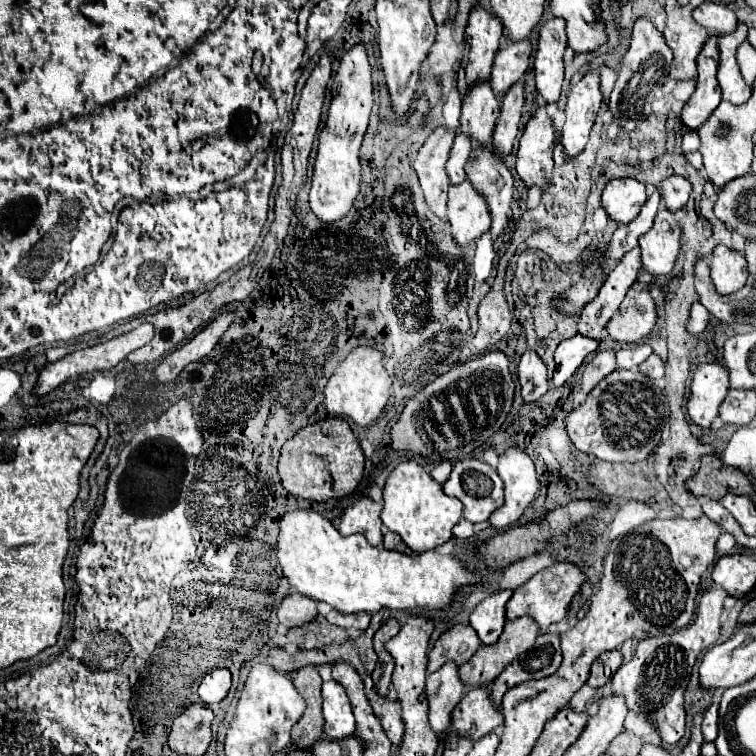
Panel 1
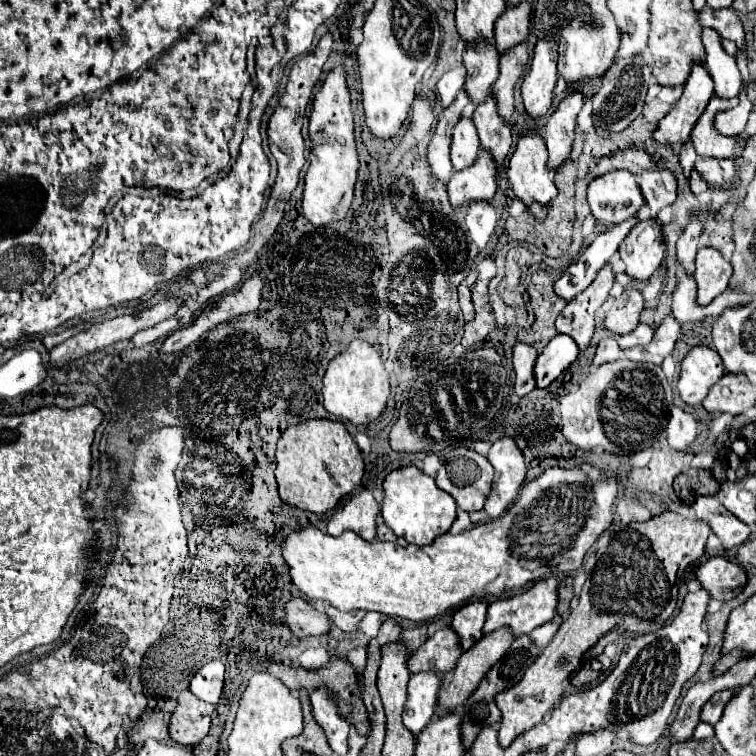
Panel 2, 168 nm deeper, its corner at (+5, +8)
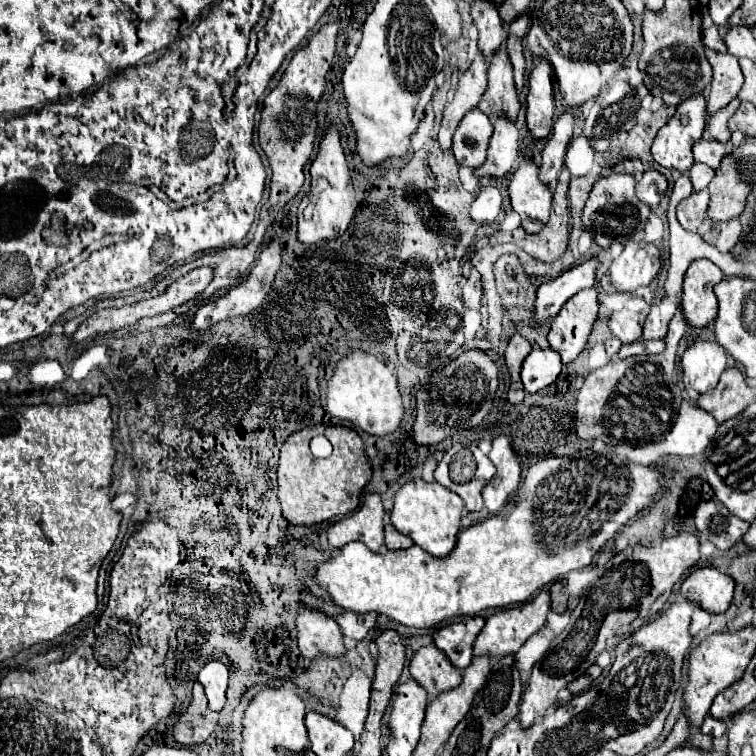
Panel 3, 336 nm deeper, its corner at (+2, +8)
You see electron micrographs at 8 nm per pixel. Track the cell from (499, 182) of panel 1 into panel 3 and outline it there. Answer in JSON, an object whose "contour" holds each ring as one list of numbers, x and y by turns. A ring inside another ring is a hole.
{"contour":[[500,48,496,56,492,56,488,66,488,88,478,104,478,108,488,114,488,118,496,120,496,116,508,116,516,122,516,114,520,110,514,80,512,80,512,64,506,56,506,50]]}

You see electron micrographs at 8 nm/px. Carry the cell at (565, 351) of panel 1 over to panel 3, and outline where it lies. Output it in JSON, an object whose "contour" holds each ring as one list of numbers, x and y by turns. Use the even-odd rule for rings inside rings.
{"contour":[[552,348,546,350,532,350,522,364,522,382,526,392,538,392,550,386,558,374,562,372,560,354]]}

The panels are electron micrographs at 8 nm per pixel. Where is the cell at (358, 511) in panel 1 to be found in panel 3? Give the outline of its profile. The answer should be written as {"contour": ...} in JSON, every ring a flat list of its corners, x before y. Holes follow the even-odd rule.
{"contour":[[366,494,356,510,330,524,328,542,334,548,342,548,352,540,360,540,372,552,380,552,380,546,384,542,382,518,384,508,380,502,380,494]]}

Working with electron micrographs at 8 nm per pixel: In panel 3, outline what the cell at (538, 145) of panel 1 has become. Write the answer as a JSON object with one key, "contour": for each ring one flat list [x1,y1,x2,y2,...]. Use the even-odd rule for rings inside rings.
{"contour":[[524,158,518,170,512,174,510,182,510,200,512,208,522,218,532,218,540,222,548,222,552,192,538,178,538,166,532,158]]}

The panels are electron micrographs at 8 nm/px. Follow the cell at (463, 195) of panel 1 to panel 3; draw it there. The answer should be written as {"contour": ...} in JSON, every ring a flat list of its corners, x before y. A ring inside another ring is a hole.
{"contour":[[494,120,494,132,488,146,488,158,480,168,474,168,474,176,478,178,500,178,508,174,518,164,518,130,506,120]]}

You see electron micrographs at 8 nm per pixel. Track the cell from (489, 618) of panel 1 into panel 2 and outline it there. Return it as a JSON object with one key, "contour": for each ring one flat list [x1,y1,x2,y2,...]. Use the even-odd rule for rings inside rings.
{"contour":[[473,602,453,614,449,626,453,628,453,632,457,632,463,652,469,650,473,644,477,644,479,638,483,636,481,628,485,622,485,612,487,612,485,602]]}

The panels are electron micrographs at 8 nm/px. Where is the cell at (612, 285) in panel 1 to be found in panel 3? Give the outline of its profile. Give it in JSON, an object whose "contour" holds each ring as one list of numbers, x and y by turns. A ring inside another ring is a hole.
{"contour":[[592,286,568,300,562,312,552,320,548,342,560,352,564,364,574,362,586,348,592,324,598,318,598,308,598,286]]}

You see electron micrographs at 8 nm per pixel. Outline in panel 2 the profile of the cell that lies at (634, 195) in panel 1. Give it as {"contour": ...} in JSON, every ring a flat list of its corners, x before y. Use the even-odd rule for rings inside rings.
{"contour":[[613,170,595,178,587,188,587,202,595,220,605,228,637,216,645,204,635,176,627,170]]}

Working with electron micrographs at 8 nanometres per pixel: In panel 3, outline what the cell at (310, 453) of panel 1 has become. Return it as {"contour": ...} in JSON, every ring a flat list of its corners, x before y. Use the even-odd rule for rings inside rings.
{"contour":[[314,424,288,436,280,448,278,466,278,498,284,518,294,524,318,524,334,516,344,516,358,506,358,498,370,480,372,468,364,452,360,436,348,426,324,426],[316,434,328,436,334,452,328,458,314,458,310,452,310,440]]}

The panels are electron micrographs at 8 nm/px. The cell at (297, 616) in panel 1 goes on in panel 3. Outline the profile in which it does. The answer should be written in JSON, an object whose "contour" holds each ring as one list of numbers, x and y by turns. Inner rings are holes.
{"contour":[[302,608,296,616,296,630,298,648,306,660,314,660,318,654,342,656,346,652,340,626,324,612]]}

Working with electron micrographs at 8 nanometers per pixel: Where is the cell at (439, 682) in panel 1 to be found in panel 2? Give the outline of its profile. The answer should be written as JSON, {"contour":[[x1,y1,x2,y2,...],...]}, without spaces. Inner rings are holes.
{"contour":[[429,672,413,674,407,684,407,702,403,710,403,724,417,736,427,722,433,718,433,708,437,702,437,692,441,688,439,676]]}

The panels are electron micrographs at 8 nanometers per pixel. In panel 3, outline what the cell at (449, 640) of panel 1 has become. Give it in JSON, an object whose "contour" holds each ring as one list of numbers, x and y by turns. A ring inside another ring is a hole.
{"contour":[[434,644,422,646,414,652,410,660,410,674,428,692,430,700,462,682,462,672,448,660,448,656,440,656,440,648]]}

